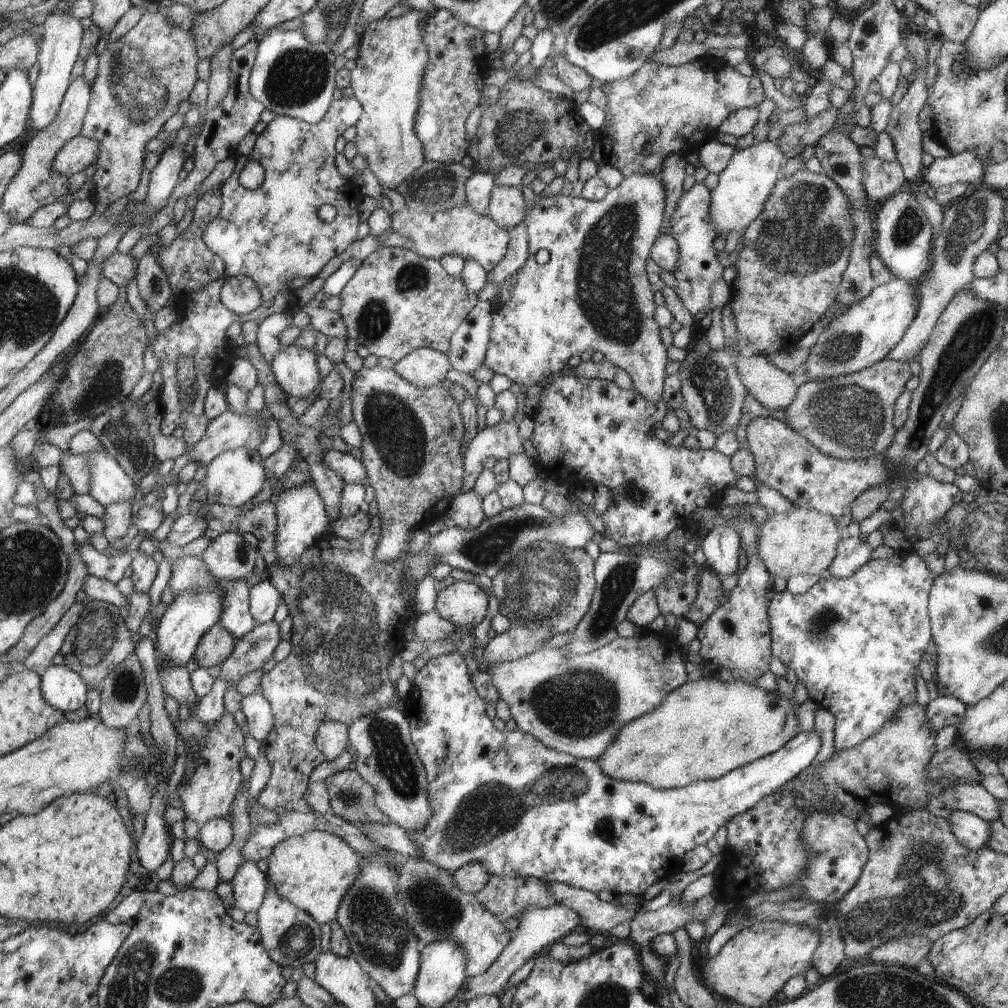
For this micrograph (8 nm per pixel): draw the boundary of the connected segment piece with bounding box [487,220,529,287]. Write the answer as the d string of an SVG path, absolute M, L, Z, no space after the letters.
M526 220L509 230L510 242L505 258L487 274L487 282L496 286L504 284L506 278L521 270L529 257L529 240L527 236Z

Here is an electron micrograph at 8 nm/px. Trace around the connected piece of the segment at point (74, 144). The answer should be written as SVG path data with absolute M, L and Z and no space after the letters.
M79 135L64 144L59 154L56 154L52 166L59 174L70 177L94 165L97 159L98 141Z

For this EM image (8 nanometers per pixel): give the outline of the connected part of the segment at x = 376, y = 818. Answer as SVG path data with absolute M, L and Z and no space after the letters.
M350 767L325 779L333 814L345 821L390 824L391 820L375 803L374 789Z

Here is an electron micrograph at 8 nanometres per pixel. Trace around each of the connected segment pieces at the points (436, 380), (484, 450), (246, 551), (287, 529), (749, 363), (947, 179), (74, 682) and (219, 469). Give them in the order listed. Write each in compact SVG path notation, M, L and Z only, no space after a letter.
M421 347L398 360L393 370L410 384L424 389L441 384L451 366L446 353Z
M515 418L487 426L482 432L478 432L464 453L465 474L462 491L473 490L487 458L495 458L499 461L502 458L510 458L512 454L525 453L523 441L518 435L519 426Z
M229 531L211 540L200 558L217 581L243 580L254 570L256 548Z
M302 484L296 488L283 490L276 502L277 508L277 540L276 554L280 566L294 566L308 546L316 544L318 538L328 528L328 509L321 494L311 484Z
M766 355L740 356L741 382L764 408L784 410L796 398L798 384L794 377L772 365Z
M965 151L956 155L944 153L941 159L935 159L931 166L924 168L923 180L926 186L935 189L954 184L979 187L985 166L974 152Z
M50 665L41 675L41 691L52 708L76 712L86 704L88 683L66 665Z
M247 447L224 452L216 456L212 462L206 465L208 474L201 486L208 492L207 503L209 505L220 504L231 508L240 508L248 504L258 492L262 492L267 484L268 472L264 465L264 459L257 450L249 450Z

